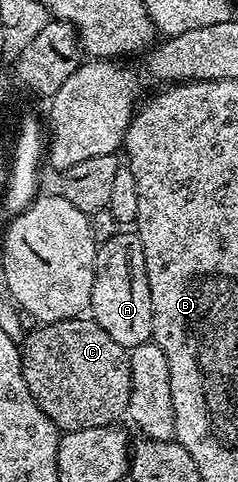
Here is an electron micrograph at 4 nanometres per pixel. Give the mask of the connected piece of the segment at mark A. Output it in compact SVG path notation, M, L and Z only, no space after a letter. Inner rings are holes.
M118 230L116 235L98 246L89 311L91 318L97 324L114 341L119 341L119 345L127 349L138 347L152 340L151 289L147 281L143 245L132 230Z

